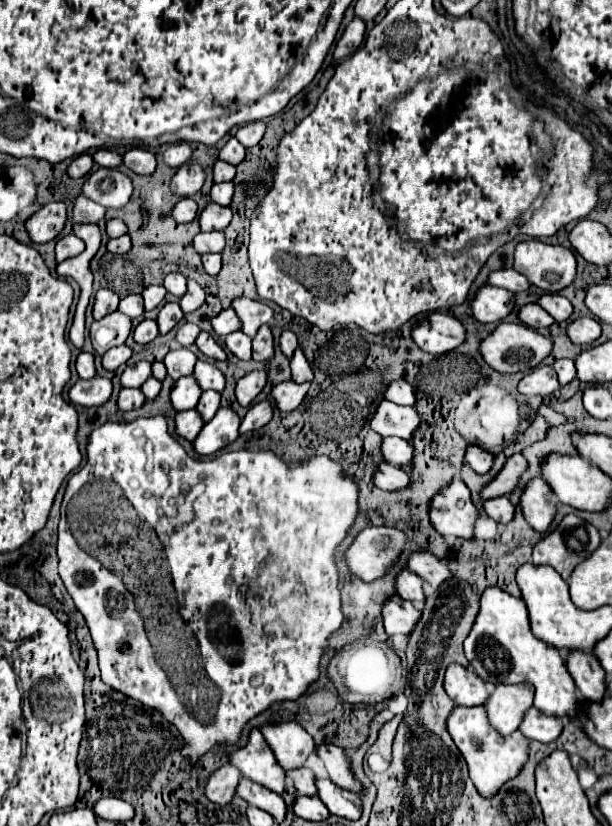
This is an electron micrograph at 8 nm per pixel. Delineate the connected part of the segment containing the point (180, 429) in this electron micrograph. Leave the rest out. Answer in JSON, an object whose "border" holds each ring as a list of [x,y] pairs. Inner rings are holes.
{"border":[[[195,408],[179,412],[175,422],[177,422],[177,434],[183,436],[185,440],[195,440],[199,434],[199,428],[203,428],[205,424],[203,418],[199,418],[199,412]]]}

